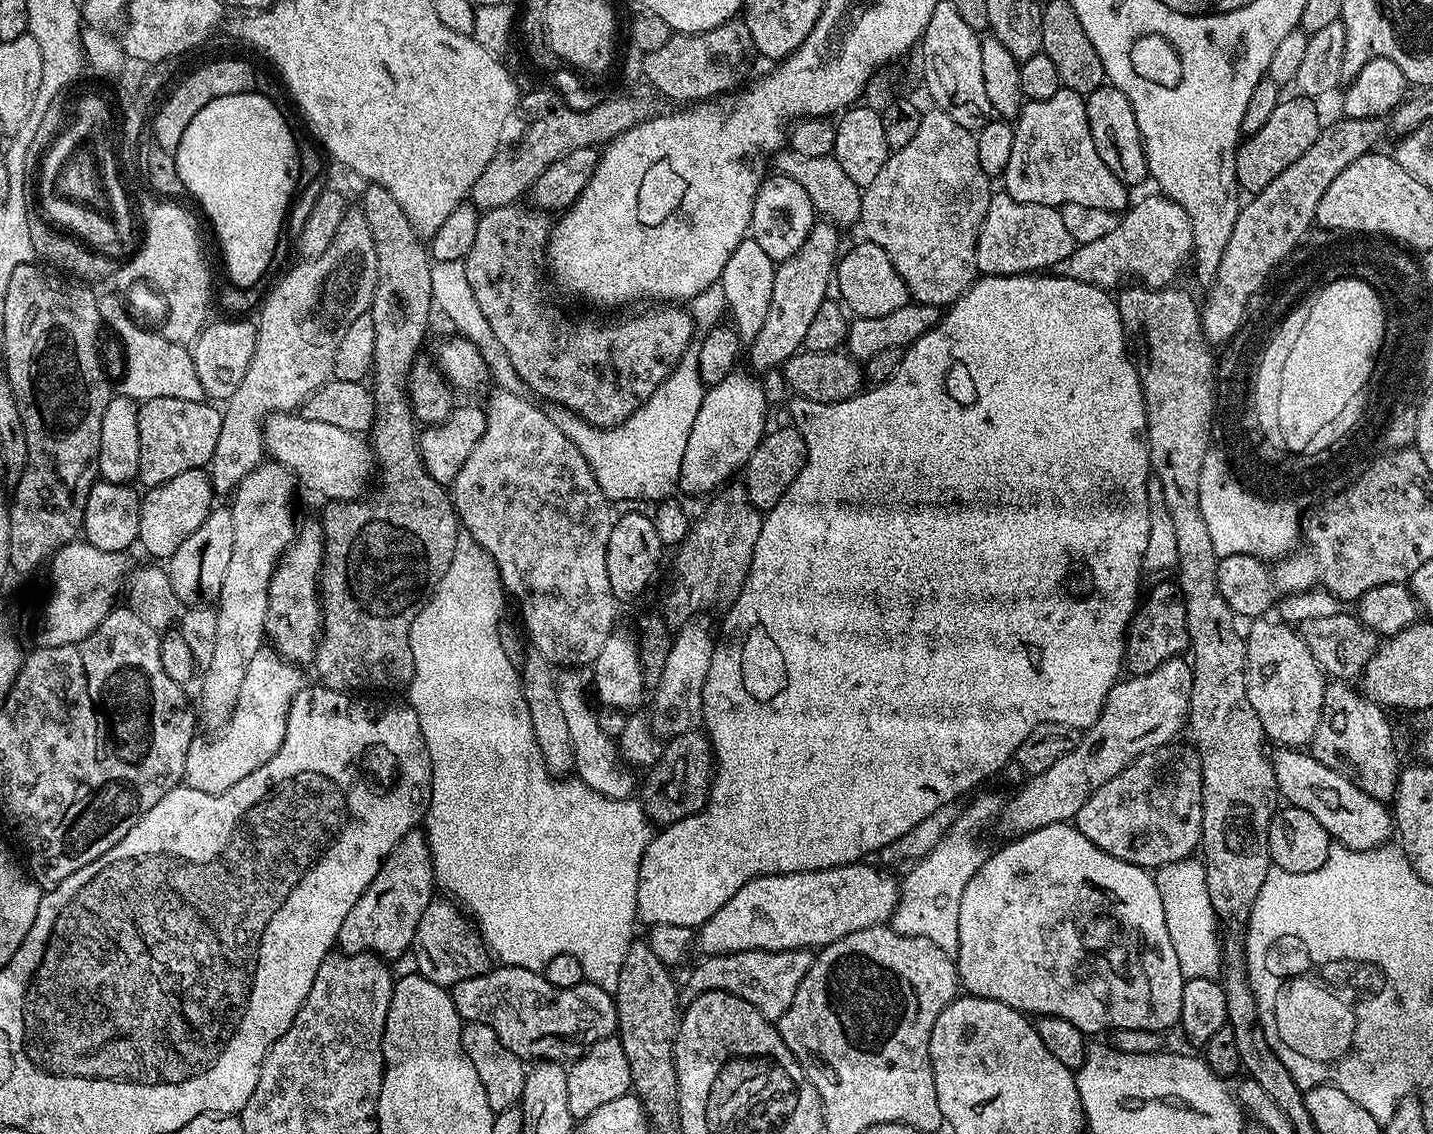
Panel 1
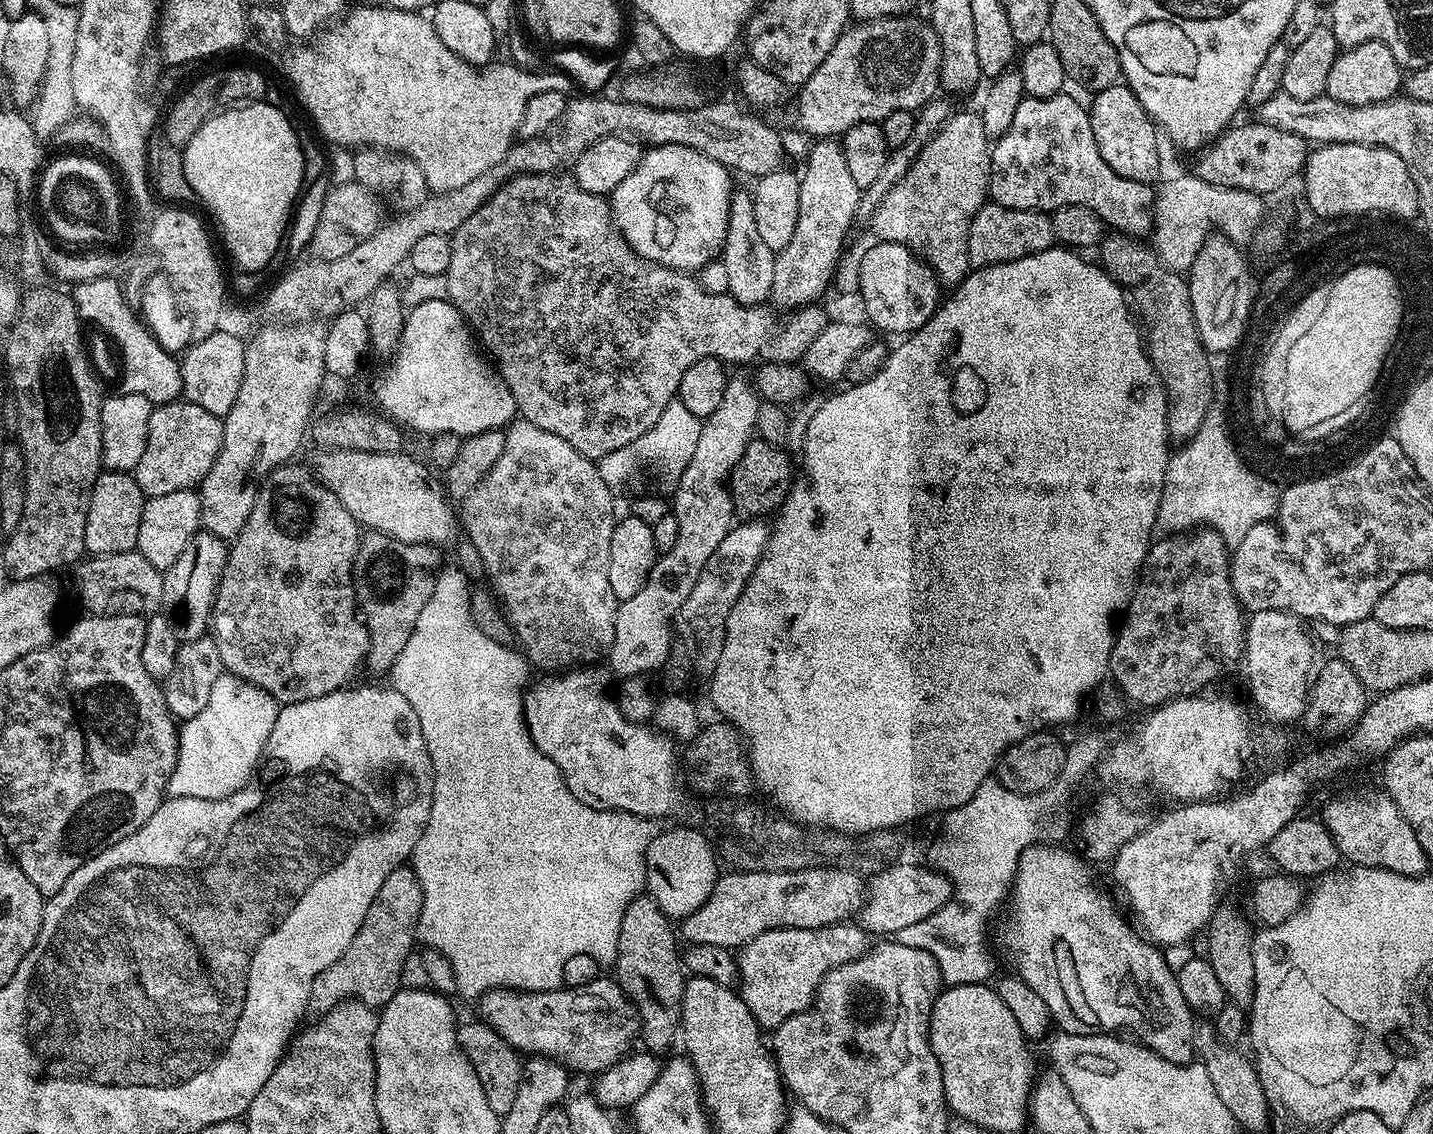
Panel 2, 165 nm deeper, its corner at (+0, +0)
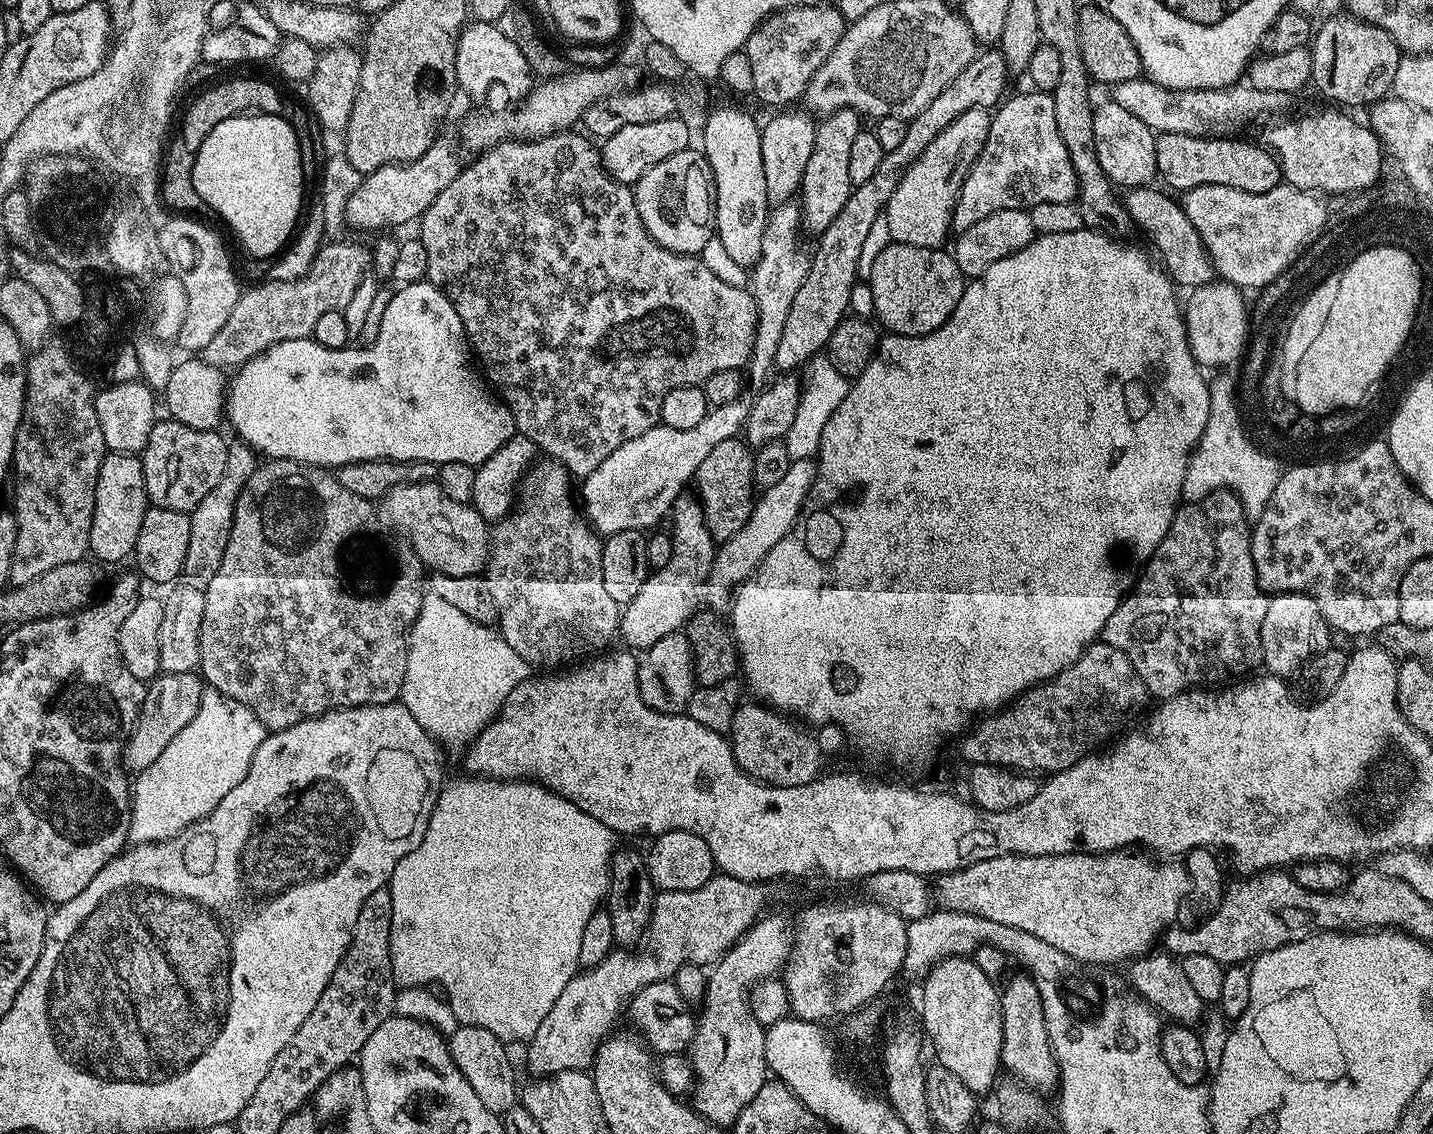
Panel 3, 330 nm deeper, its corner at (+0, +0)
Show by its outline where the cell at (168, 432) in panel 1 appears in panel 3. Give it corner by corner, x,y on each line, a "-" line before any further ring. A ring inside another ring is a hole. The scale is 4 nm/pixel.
171,418
157,419
142,453
146,494
151,507
190,514
198,502
218,486
222,470
226,470
229,445
220,434
216,430
194,430

